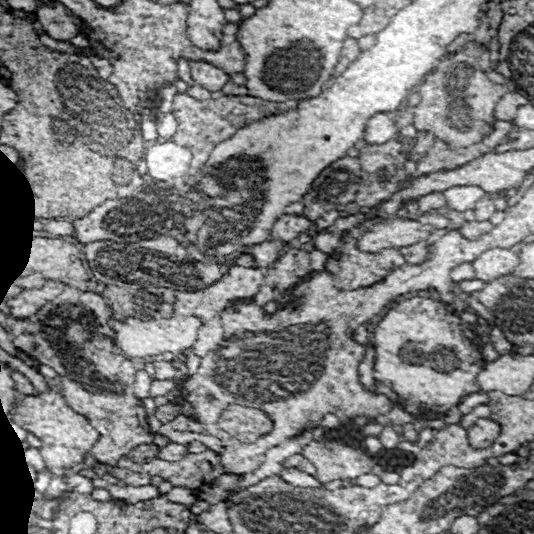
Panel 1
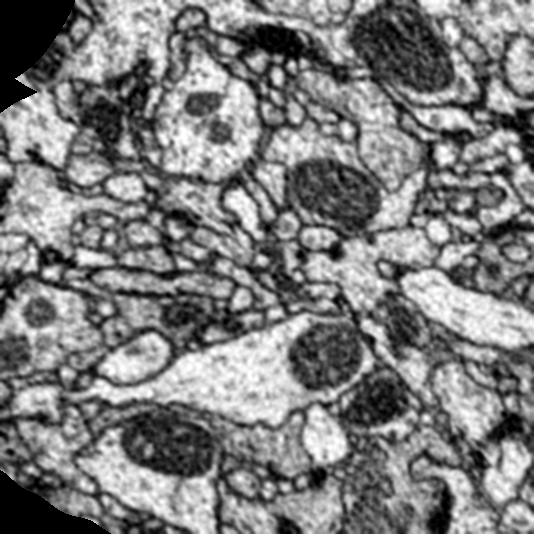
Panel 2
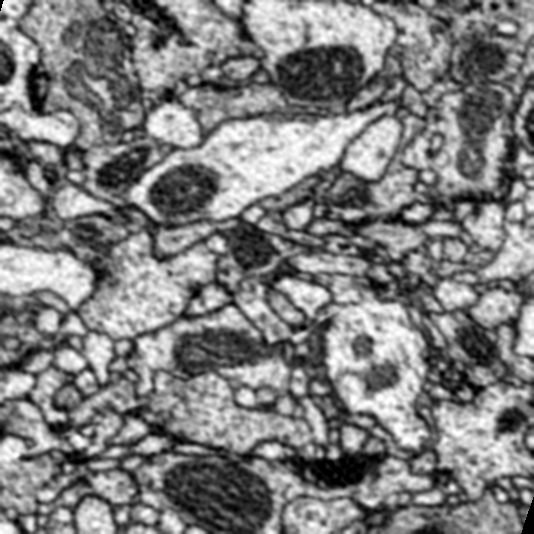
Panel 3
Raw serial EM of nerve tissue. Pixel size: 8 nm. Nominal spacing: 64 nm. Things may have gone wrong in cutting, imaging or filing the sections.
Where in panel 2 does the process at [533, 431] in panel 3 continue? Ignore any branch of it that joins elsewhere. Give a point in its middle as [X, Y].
[79, 28]

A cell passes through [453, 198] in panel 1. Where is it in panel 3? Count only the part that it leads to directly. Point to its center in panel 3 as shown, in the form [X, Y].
[445, 229]

